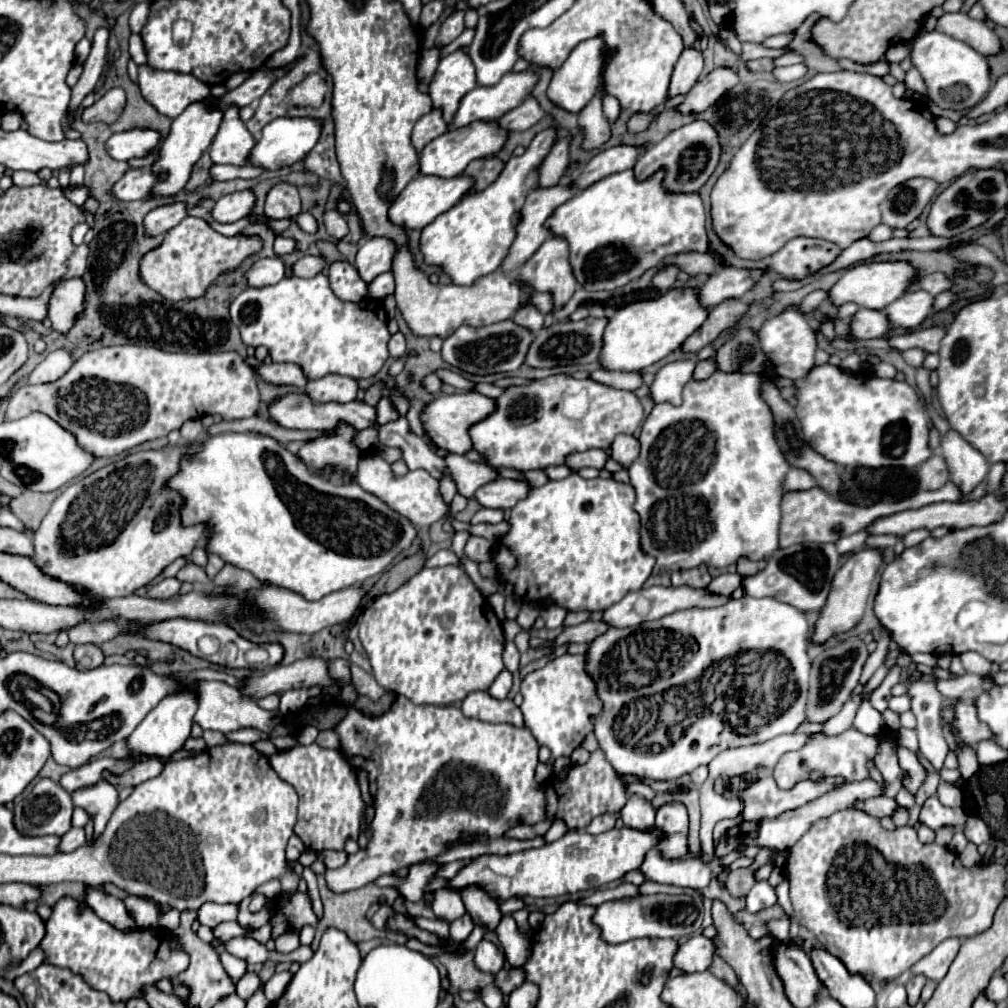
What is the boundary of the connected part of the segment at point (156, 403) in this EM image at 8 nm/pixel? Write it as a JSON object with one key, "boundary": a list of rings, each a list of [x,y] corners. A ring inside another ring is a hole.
{"boundary":[[[109,346],[83,354],[71,370],[57,382],[21,386],[9,400],[7,420],[23,418],[31,412],[43,412],[59,422],[63,428],[77,436],[81,448],[95,458],[119,456],[137,444],[167,436],[171,430],[181,428],[185,420],[201,418],[205,414],[221,414],[225,420],[255,416],[261,406],[259,390],[255,384],[253,368],[237,352],[201,352],[201,354],[175,354],[151,346]]]}

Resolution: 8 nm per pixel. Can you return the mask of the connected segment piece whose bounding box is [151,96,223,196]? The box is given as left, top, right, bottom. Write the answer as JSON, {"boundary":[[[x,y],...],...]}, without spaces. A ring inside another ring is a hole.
{"boundary":[[[207,96],[207,98],[203,98],[203,100],[195,102],[195,104],[189,104],[185,108],[185,112],[179,114],[173,120],[171,130],[169,130],[167,138],[163,140],[163,144],[161,144],[159,160],[151,166],[151,170],[155,174],[167,172],[167,180],[155,184],[155,188],[151,190],[153,194],[171,196],[171,194],[177,194],[179,190],[183,190],[183,186],[189,180],[189,174],[191,174],[193,166],[197,164],[197,160],[201,158],[201,154],[211,146],[211,140],[215,138],[215,132],[219,130],[221,122],[223,122],[223,110],[219,108],[215,96]]]}

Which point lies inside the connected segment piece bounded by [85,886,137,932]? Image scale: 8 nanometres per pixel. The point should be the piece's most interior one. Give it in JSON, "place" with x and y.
{"place":[109,908]}

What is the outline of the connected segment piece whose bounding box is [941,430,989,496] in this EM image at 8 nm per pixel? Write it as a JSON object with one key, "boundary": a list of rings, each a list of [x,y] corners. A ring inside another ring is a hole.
{"boundary":[[[951,430],[941,438],[943,456],[951,472],[951,482],[959,488],[961,496],[973,492],[973,488],[987,478],[989,464],[983,454],[967,444],[959,432]]]}

